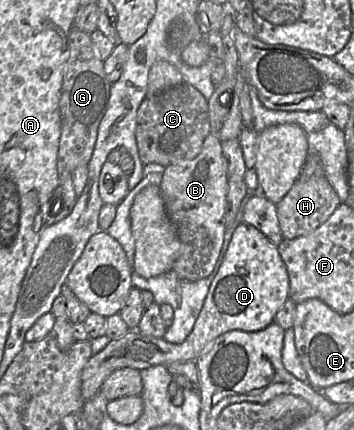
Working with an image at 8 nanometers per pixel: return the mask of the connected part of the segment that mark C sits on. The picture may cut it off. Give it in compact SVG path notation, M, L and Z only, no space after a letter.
M186 82L156 95L147 94L137 111L135 136L144 165L154 163L166 167L192 160L200 153L210 133L207 100Z

